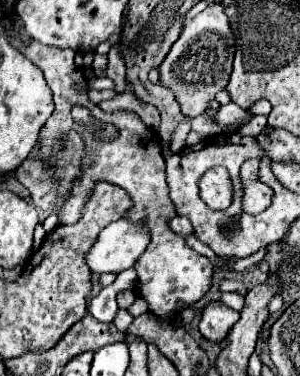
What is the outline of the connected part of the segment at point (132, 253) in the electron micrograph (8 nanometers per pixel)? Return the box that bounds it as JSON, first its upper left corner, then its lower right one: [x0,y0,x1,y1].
[86,219,148,273]

